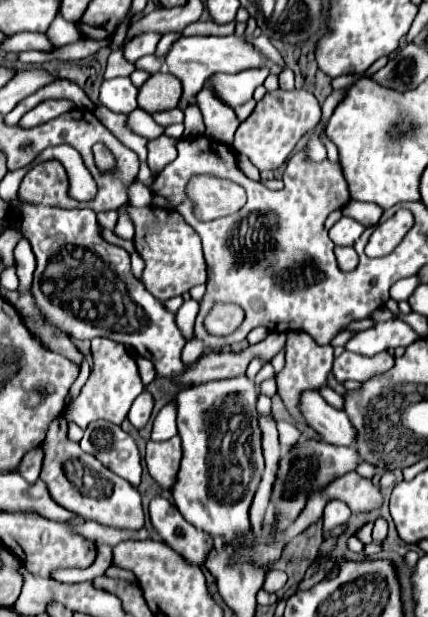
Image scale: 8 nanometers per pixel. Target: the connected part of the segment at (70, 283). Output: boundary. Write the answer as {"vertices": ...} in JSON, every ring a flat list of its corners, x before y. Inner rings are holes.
{"vertices":[[22,206,24,214,24,226,22,234,30,242,32,252,38,260,36,272,34,272,34,282,32,282,32,296,38,304,38,308,44,312,44,316,58,328,66,330,70,338,78,340,92,340,96,336,104,336,116,342,122,342,126,346,132,346,140,356,148,358,156,374,160,378,168,378,172,384,184,384,184,386,194,386,202,382,212,382,212,380,224,380,224,378,234,378,246,374,246,368,252,358,262,358,270,361,286,344,286,334,280,332,270,332,266,340,258,344,248,344,240,352,208,352,204,358,184,364,182,362,182,348,186,344,186,338,182,336,180,328,176,326,176,314,166,310,166,306,154,298,144,284,132,274,130,270,130,254,106,242,102,238,102,226,98,224,98,218,92,210,54,210,48,206]]}

